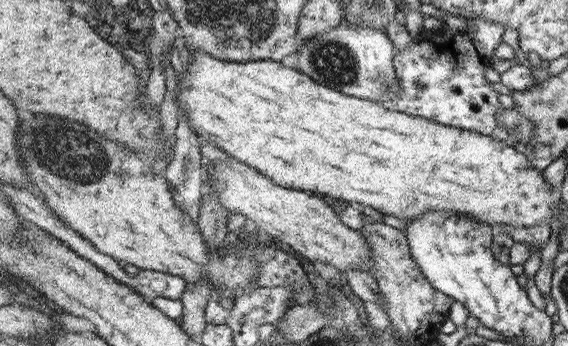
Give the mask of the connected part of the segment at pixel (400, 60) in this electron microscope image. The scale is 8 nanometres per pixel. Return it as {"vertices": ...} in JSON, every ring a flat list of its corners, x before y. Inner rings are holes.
{"vertices":[[464,17,467,20,467,28,462,32,452,32,444,28,443,32,429,32,424,30,420,37,412,40,411,46,403,52,395,49,394,68,398,81,398,91,386,91,388,99,381,101,386,107,399,110,401,113,412,116,424,117,440,124,456,127,462,130,473,130,483,135,492,136,495,129,500,127,496,121,496,115,502,112,499,103,499,95,489,87,489,80,483,77,485,67,489,67,489,59,495,57,496,45,499,45,501,36,506,30,504,25,497,25,494,21,487,21,480,17]]}

